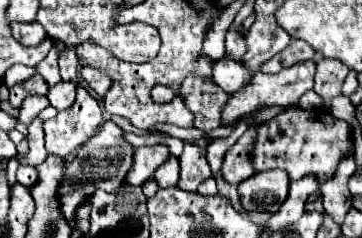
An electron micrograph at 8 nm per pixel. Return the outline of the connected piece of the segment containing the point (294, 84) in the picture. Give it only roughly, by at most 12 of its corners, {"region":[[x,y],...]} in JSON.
{"region":[[315,62],[257,72],[229,96],[223,124],[259,106],[287,106],[313,88]]}

